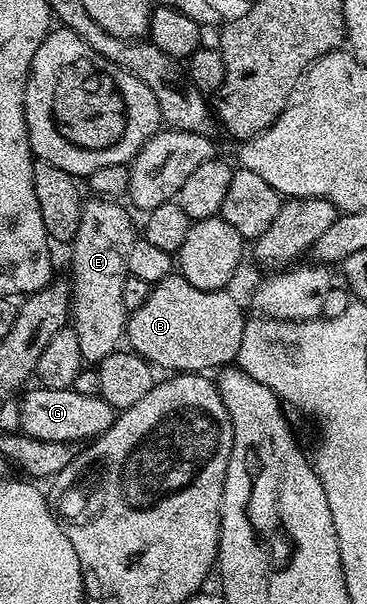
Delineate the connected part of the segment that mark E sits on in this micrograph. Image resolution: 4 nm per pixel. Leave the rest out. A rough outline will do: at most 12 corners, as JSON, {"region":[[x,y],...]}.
{"region":[[81,205],[71,326],[86,365],[127,332],[123,282],[139,238],[130,209]]}

